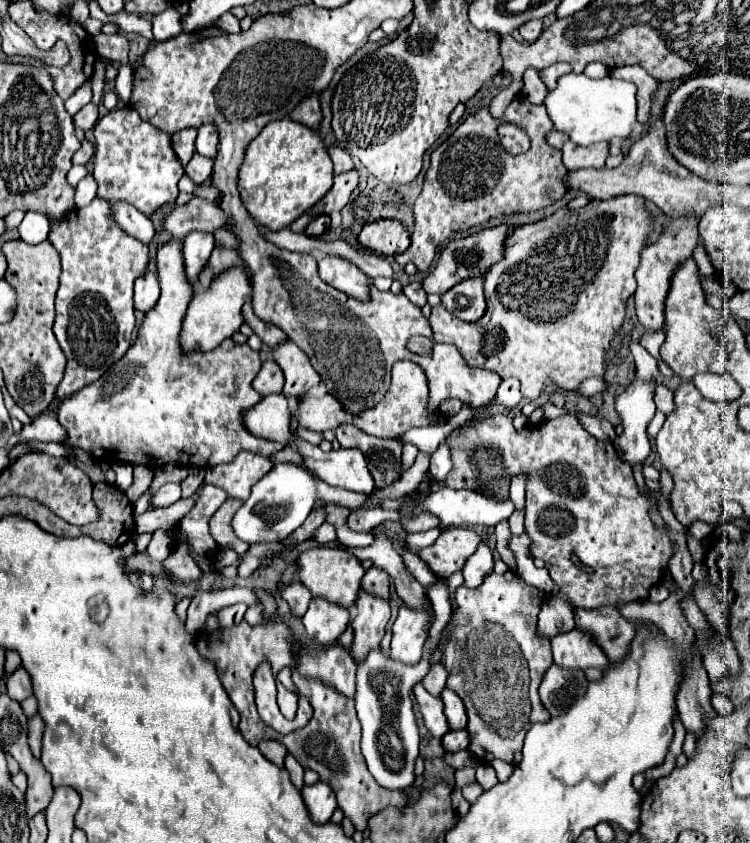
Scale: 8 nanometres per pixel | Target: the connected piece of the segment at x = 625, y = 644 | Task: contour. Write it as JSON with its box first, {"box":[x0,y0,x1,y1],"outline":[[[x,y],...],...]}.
{"box":[576,607,634,663],"outline":[[[616,607],[576,609],[576,625],[594,635],[596,643],[606,651],[610,663],[620,663],[630,653],[634,625],[624,619]]]}

